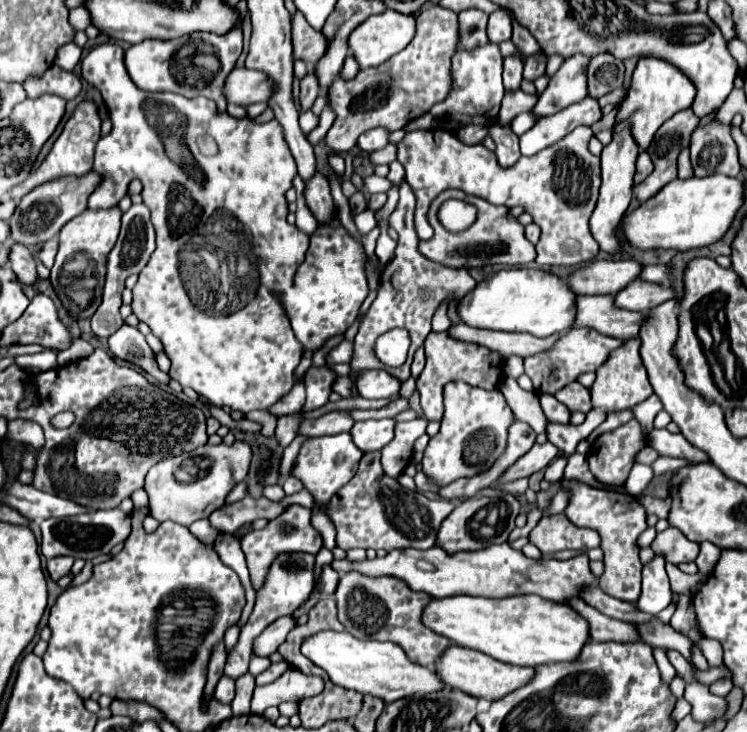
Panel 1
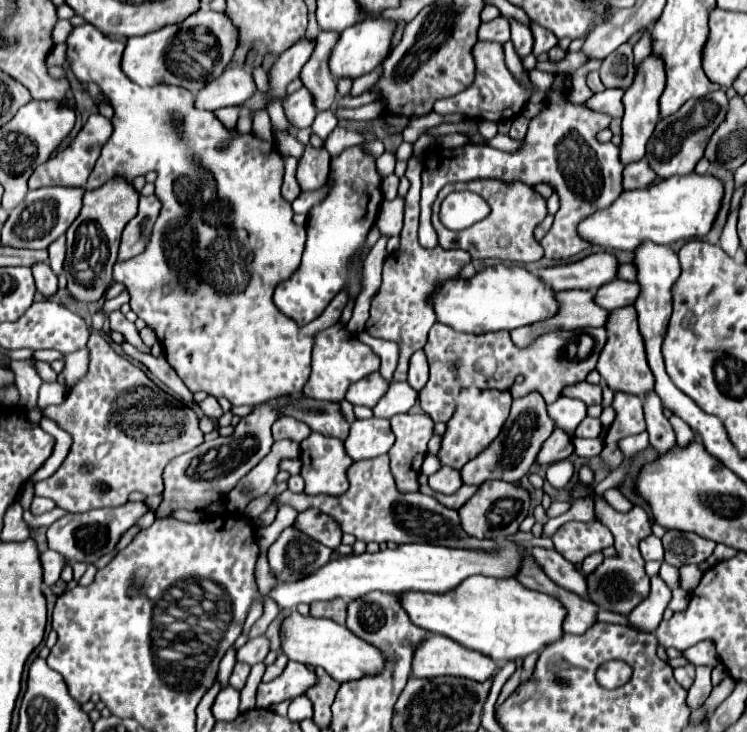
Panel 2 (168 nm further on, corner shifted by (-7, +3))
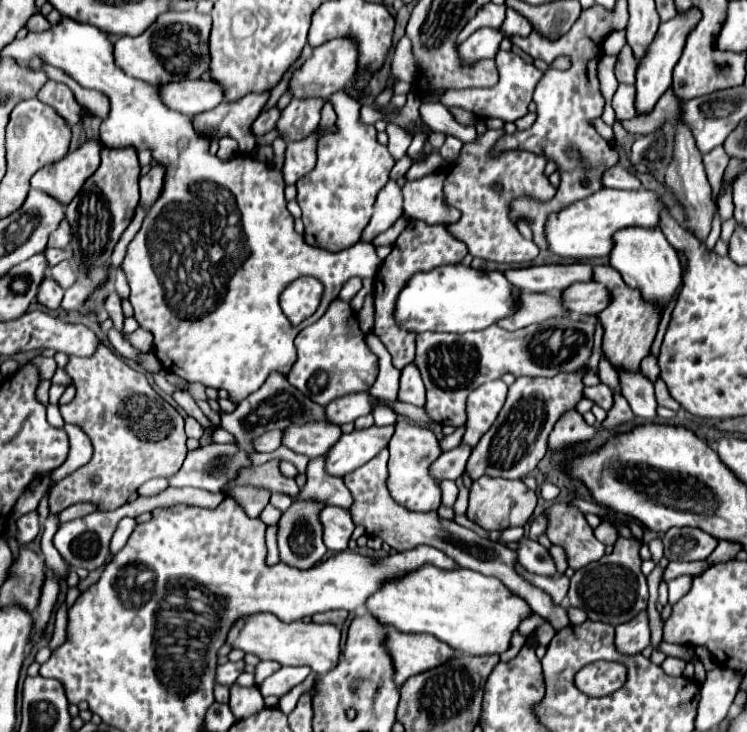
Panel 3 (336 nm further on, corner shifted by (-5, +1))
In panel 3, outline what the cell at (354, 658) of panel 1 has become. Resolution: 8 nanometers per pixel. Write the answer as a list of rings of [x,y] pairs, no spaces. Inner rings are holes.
[[[252,614],[238,620],[230,634],[228,644],[240,648],[246,654],[252,652],[262,660],[276,660],[282,666],[308,666],[316,674],[326,674],[340,662],[340,630],[334,624],[316,624],[316,622],[284,622],[274,614]]]

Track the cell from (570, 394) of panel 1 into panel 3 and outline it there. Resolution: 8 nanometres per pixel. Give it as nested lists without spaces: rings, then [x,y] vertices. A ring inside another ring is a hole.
[[[604,384],[584,388],[584,392],[582,392],[582,394],[584,394],[584,398],[592,400],[594,404],[598,404],[598,406],[600,406],[600,408],[604,408],[604,410],[610,410],[610,406],[612,406],[612,394],[610,394],[608,386],[604,386]]]

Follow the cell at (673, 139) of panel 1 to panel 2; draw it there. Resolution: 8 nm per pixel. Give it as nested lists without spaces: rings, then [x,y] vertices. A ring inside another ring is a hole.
[[[718,90],[704,98],[688,100],[672,116],[660,118],[654,134],[648,140],[648,148],[646,148],[646,156],[644,156],[650,164],[650,168],[660,178],[668,178],[668,176],[676,176],[676,174],[682,176],[682,174],[694,172],[696,162],[704,156],[704,148],[708,146],[708,140],[710,140],[712,132],[716,132],[718,124],[724,122],[726,112],[728,112],[728,96],[724,90]]]

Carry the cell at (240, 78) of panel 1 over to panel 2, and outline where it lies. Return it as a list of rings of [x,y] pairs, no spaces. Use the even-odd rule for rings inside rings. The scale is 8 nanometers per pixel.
[[[228,68],[222,76],[206,84],[194,94],[196,108],[218,110],[224,106],[238,106],[256,92],[256,84],[250,72],[242,68]]]

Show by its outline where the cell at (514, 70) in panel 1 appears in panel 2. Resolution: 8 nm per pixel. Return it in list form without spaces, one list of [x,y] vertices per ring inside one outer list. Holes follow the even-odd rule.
[[[510,20],[510,32],[512,32],[512,42],[514,48],[520,56],[526,56],[532,52],[532,32],[530,28],[524,28],[524,24],[516,24],[516,20]]]

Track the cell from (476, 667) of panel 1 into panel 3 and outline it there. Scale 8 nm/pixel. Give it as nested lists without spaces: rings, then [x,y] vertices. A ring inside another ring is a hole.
[[[390,630],[386,646],[394,658],[394,682],[398,682],[398,686],[402,686],[410,676],[442,666],[456,656],[456,650],[430,634],[402,634]]]

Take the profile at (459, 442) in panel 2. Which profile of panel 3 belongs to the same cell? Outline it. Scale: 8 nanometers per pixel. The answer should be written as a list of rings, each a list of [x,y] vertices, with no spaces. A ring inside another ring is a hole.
[[[494,380],[494,382],[482,384],[478,390],[474,390],[468,396],[468,402],[466,402],[468,418],[464,424],[466,432],[462,436],[462,444],[476,448],[480,438],[490,430],[490,426],[498,418],[498,412],[502,410],[506,400],[506,392],[508,392],[508,386],[502,380]]]

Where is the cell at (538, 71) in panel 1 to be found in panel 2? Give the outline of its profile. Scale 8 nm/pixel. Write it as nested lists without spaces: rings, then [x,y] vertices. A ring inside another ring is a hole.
[[[534,20],[530,24],[530,28],[532,28],[532,34],[534,34],[534,50],[532,52],[536,56],[542,54],[542,52],[548,52],[550,48],[554,48],[558,44],[558,38],[552,32],[548,32],[546,28],[540,28]]]

